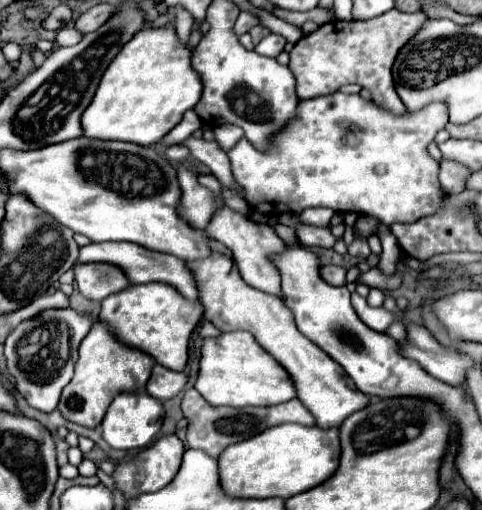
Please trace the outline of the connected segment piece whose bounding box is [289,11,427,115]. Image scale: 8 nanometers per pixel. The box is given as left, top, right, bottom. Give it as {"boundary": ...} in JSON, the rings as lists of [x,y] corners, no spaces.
{"boundary":[[[387,11],[367,21],[343,21],[331,19],[317,31],[305,35],[295,43],[289,53],[289,69],[297,81],[299,99],[311,99],[317,95],[335,93],[345,83],[357,83],[371,93],[371,101],[387,111],[403,114],[406,107],[393,87],[391,67],[399,49],[415,37],[415,31],[427,23],[425,13],[401,13]]]}

